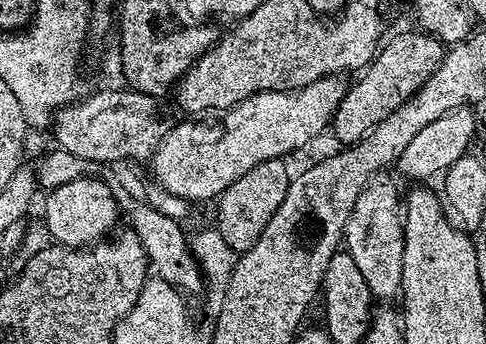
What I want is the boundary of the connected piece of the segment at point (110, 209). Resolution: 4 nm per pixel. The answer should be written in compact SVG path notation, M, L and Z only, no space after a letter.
M87 177L68 181L68 185L60 185L60 189L49 192L45 198L44 224L47 234L55 244L75 249L97 245L119 226L117 225L118 219L120 223L118 202L114 199L114 194L106 179Z

